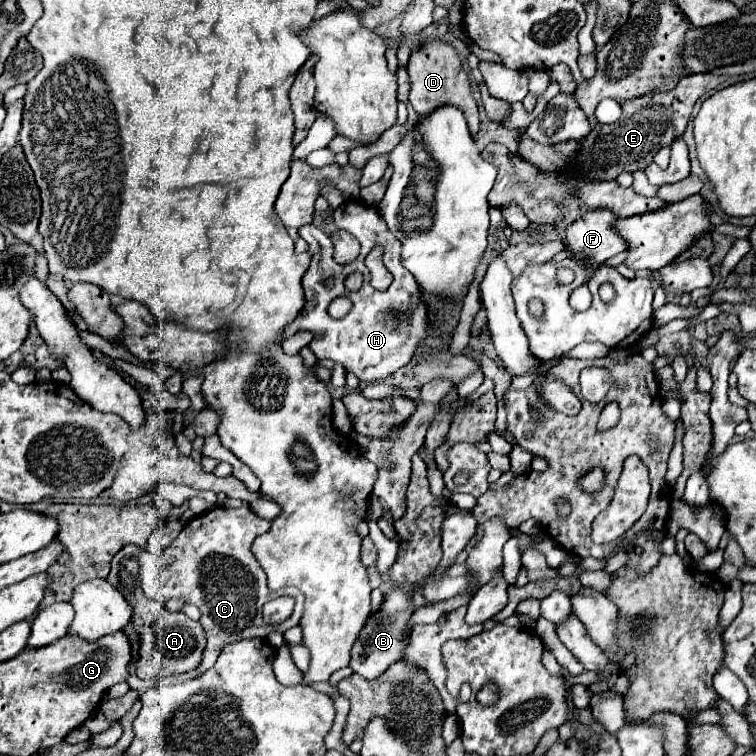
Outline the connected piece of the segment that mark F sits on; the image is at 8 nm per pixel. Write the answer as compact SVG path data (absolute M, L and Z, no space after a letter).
M606 209L586 211L580 219L572 221L562 233L570 255L582 263L600 265L622 253L626 249L626 241L614 233L614 221L616 217Z

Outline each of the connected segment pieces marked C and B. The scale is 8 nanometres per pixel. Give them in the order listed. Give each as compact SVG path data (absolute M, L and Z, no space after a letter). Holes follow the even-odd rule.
M214 507L204 515L194 517L182 529L182 533L164 549L162 557L166 559L166 569L160 573L164 583L162 595L166 599L184 597L188 603L196 605L202 611L200 623L206 633L206 649L202 655L200 665L196 667L198 673L206 673L218 659L220 651L234 641L252 639L252 637L266 637L272 631L286 631L298 625L304 607L304 595L300 589L286 587L280 591L270 591L266 585L266 573L256 561L252 553L252 541L270 529L270 521L256 517L250 507L240 509L226 509ZM290 595L296 599L294 613L286 619L286 623L266 623L262 617L264 603Z
M392 589L388 591L380 611L368 619L368 623L364 625L364 629L360 631L360 639L354 643L352 647L352 659L350 659L350 669L358 675L362 675L364 679L374 679L378 675L382 675L392 663L402 659L402 653L406 649L406 625L408 619L412 615L410 609L410 593L406 593L404 589Z

